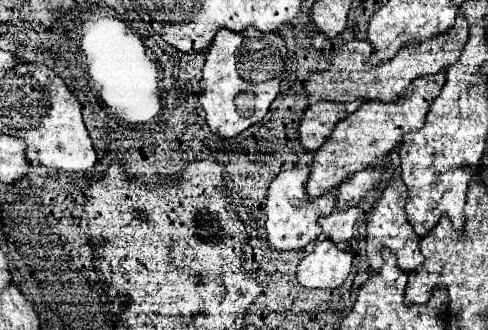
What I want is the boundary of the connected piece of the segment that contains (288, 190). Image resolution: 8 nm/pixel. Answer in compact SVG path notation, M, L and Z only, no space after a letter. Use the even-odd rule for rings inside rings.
M289 168L289 170L283 170L269 186L267 206L265 206L265 212L267 212L265 230L267 230L267 242L273 250L287 252L287 250L307 248L321 234L319 218L331 214L331 210L335 208L335 194L333 192L327 192L313 202L307 200L307 196L305 196L307 174L309 174L309 168Z

